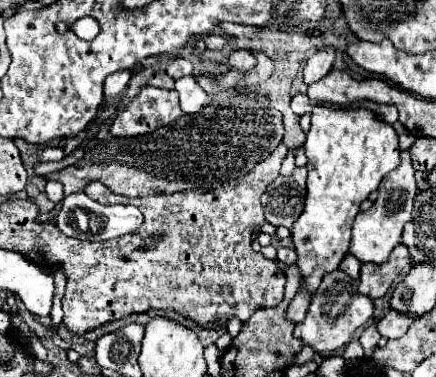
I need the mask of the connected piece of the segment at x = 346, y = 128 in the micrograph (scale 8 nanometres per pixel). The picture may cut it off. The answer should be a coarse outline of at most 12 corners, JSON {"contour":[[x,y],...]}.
{"contour":[[315,107],[293,223],[315,295],[349,251],[359,205],[399,165],[367,109]]}

